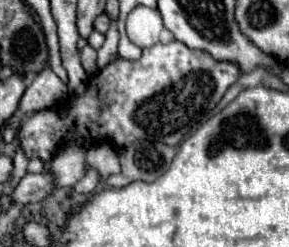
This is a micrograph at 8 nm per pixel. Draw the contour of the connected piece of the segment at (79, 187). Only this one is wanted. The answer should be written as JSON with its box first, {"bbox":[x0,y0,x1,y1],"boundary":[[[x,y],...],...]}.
{"bbox":[75,169,101,195],"boundary":[[[85,169],[85,175],[83,175],[83,179],[79,179],[77,183],[75,183],[75,191],[77,193],[85,193],[85,195],[89,195],[89,193],[93,193],[93,189],[97,187],[97,183],[101,181],[101,177],[99,177],[99,173],[95,171],[95,169]]]}

